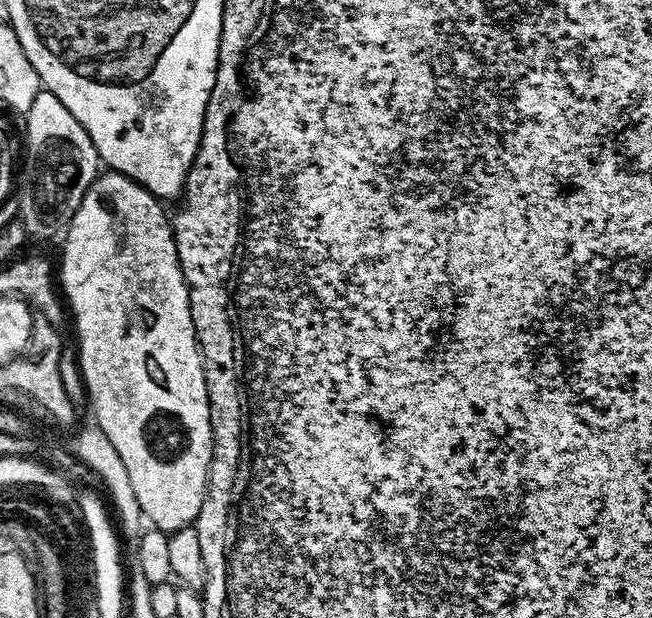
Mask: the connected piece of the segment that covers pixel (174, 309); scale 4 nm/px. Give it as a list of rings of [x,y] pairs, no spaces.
[[[104,170],[96,177],[96,181],[86,190],[72,223],[63,233],[64,257],[58,262],[58,284],[68,295],[72,303],[72,312],[76,315],[76,336],[80,339],[80,372],[84,375],[84,384],[88,387],[88,396],[92,399],[92,408],[96,411],[95,427],[101,428],[114,442],[114,450],[118,450],[118,458],[122,458],[122,466],[126,466],[126,474],[130,474],[130,486],[134,486],[134,498],[138,498],[138,506],[149,521],[152,520],[157,529],[169,534],[179,528],[195,525],[196,516],[202,510],[204,495],[208,493],[208,471],[214,455],[214,426],[210,422],[210,406],[208,405],[208,378],[204,366],[204,358],[200,355],[200,345],[196,343],[196,331],[190,310],[188,284],[184,281],[182,266],[176,249],[176,237],[170,223],[170,216],[164,213],[165,205],[150,191],[134,182],[121,172]]]

